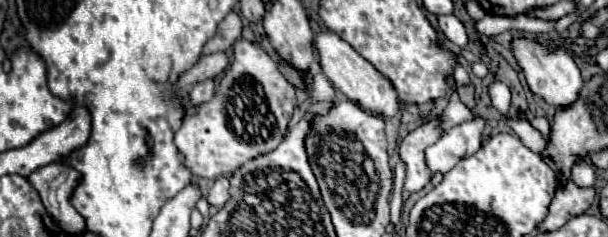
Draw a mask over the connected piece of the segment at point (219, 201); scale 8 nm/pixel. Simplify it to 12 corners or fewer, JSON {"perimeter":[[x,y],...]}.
{"perimeter":[[219,177],[207,201],[221,209],[229,199],[229,179]]}

